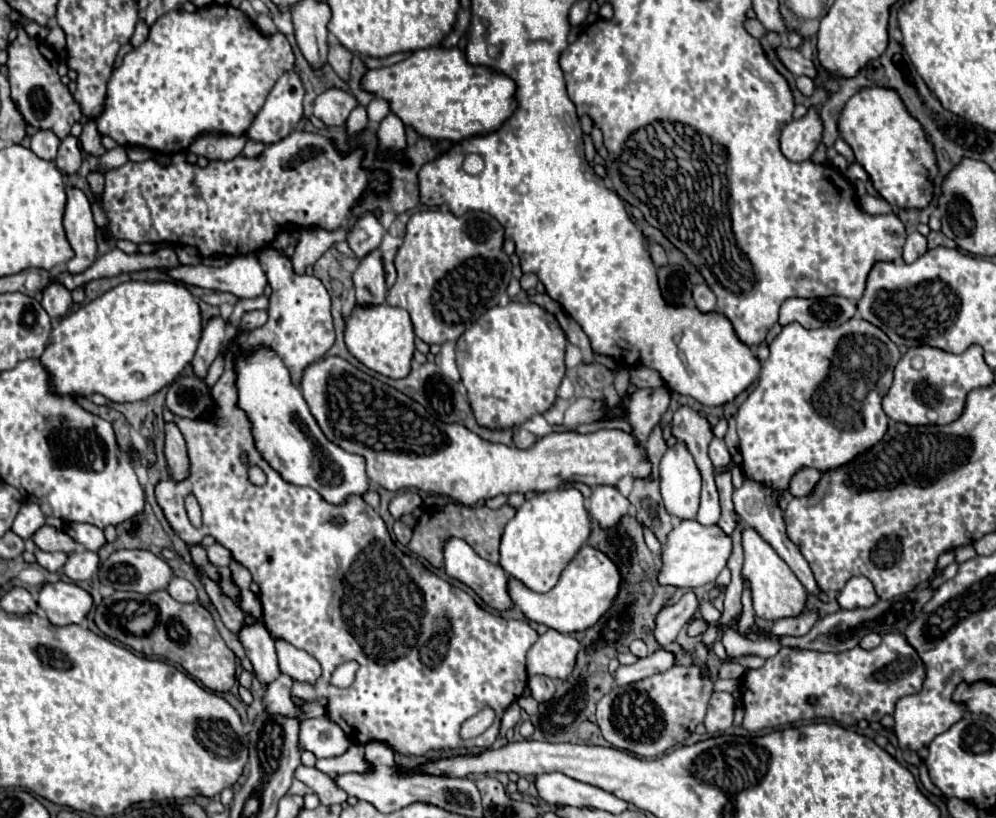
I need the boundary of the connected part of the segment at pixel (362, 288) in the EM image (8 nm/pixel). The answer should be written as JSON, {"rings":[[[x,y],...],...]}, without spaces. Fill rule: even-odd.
{"rings":[[[372,251],[366,255],[358,269],[352,275],[354,289],[356,289],[356,305],[382,305],[386,297],[386,283],[384,283],[384,267],[380,259],[380,251]]]}

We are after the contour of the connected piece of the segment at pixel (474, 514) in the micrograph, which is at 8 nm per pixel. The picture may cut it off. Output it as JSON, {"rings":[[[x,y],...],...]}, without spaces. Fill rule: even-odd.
{"rings":[[[450,503],[446,507],[430,507],[420,515],[418,523],[414,525],[414,535],[408,543],[408,549],[438,569],[444,563],[444,543],[450,537],[458,537],[458,539],[464,539],[482,559],[496,565],[498,557],[500,557],[498,543],[502,537],[502,529],[512,519],[514,513],[516,513],[516,509],[510,505],[502,505],[500,509],[490,509],[486,505],[466,507],[466,505],[458,505],[458,503]]]}

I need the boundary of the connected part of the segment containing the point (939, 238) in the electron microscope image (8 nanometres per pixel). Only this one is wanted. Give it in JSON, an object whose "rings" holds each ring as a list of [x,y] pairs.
{"rings":[[[930,231],[930,235],[928,235],[928,247],[930,249],[936,249],[936,247],[956,247],[956,243],[952,239],[948,239],[946,235],[942,235],[942,233]]]}

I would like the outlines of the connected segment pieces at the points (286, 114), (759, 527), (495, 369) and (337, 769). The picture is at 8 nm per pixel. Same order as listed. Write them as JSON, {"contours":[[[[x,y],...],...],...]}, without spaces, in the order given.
{"contours":[[[[286,71],[272,87],[264,107],[248,129],[248,139],[276,143],[294,131],[304,113],[306,89],[298,71]]],[[[744,479],[744,485],[742,485],[740,489],[734,489],[734,509],[736,509],[738,517],[740,517],[748,527],[756,529],[758,535],[760,535],[764,541],[768,541],[768,543],[772,545],[772,549],[786,561],[786,565],[794,571],[794,575],[800,579],[800,583],[806,587],[808,593],[816,595],[816,597],[818,597],[820,601],[824,601],[824,603],[830,601],[830,595],[828,595],[826,591],[820,591],[820,587],[818,587],[818,583],[816,583],[816,579],[814,579],[814,575],[812,575],[812,571],[810,571],[808,561],[802,557],[802,553],[798,551],[798,547],[786,537],[786,527],[784,527],[782,511],[780,511],[778,503],[776,503],[776,499],[774,499],[774,495],[772,495],[772,491],[770,491],[768,487],[760,485],[760,483],[754,483],[754,481],[750,481],[750,479]]],[[[508,303],[506,307],[488,309],[456,343],[456,363],[462,383],[468,389],[468,401],[480,427],[514,429],[534,415],[546,413],[554,401],[560,381],[566,373],[564,353],[568,339],[556,317],[534,303]]],[[[350,743],[350,747],[340,757],[318,759],[316,769],[326,775],[346,775],[346,773],[364,773],[372,769],[372,763],[364,759],[364,745]]]]}

